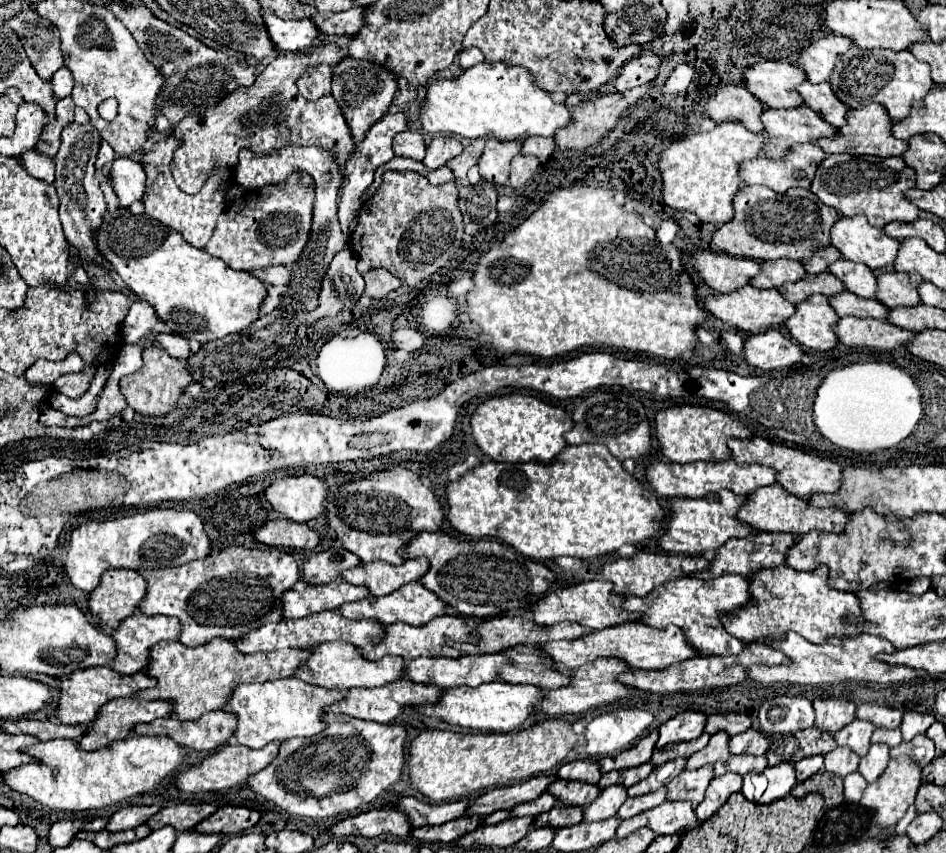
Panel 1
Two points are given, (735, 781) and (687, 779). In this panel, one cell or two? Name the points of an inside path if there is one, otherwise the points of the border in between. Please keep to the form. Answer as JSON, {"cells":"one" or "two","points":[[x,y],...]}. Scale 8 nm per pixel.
{"cells":"two","points":[[695,807],[698,806],[698,804],[700,804],[702,800],[704,800],[706,788],[708,788],[708,784],[710,784],[710,782],[715,778]]}

